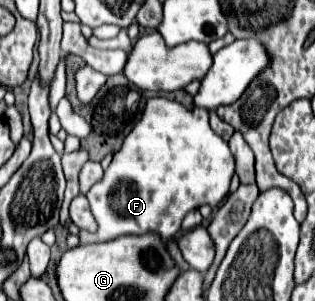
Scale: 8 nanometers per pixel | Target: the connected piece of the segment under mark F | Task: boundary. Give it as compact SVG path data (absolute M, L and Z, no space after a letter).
M149 98L141 122L137 122L137 126L127 134L121 150L115 152L103 178L97 184L93 184L93 190L87 192L91 214L95 216L99 228L95 234L79 230L79 242L81 244L107 242L125 234L147 234L147 232L155 232L163 242L167 242L179 232L181 220L187 212L203 204L211 204L215 208L225 200L233 172L235 162L233 156L229 154L229 146L221 136L217 136L211 130L207 110L201 108L187 110L183 104L167 98Z

